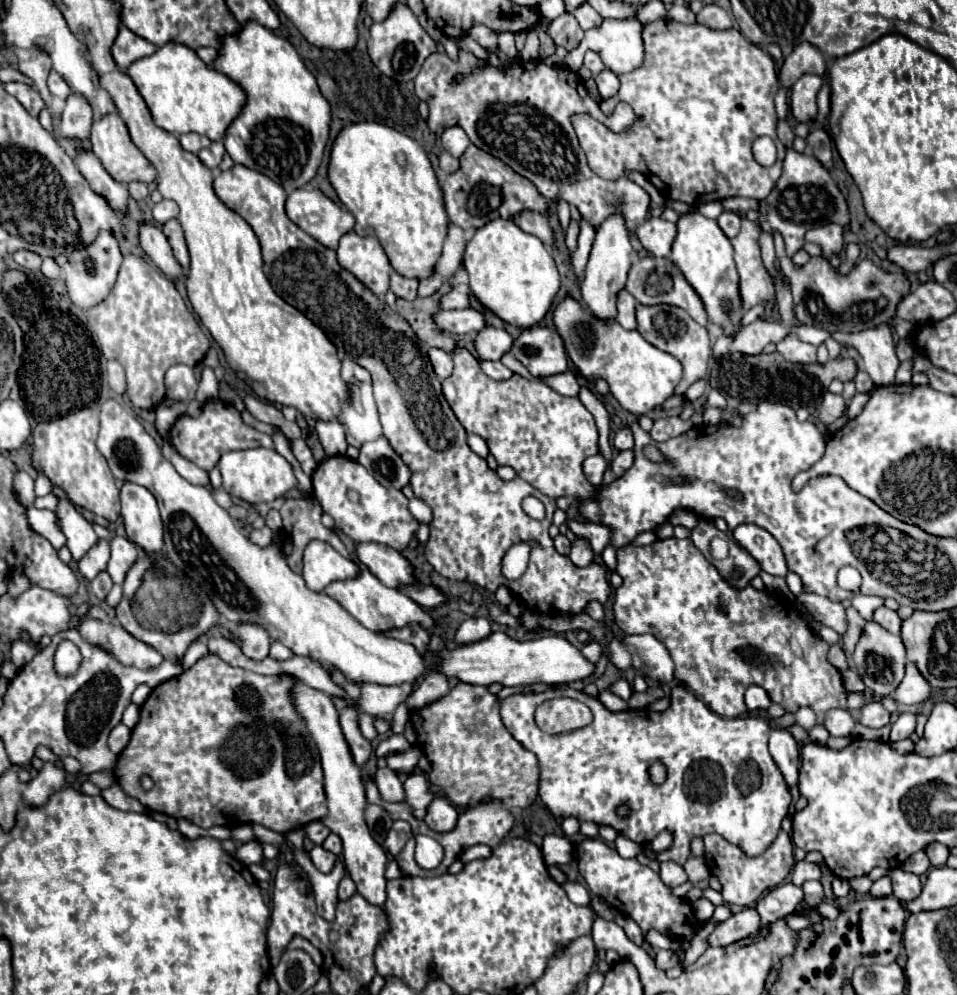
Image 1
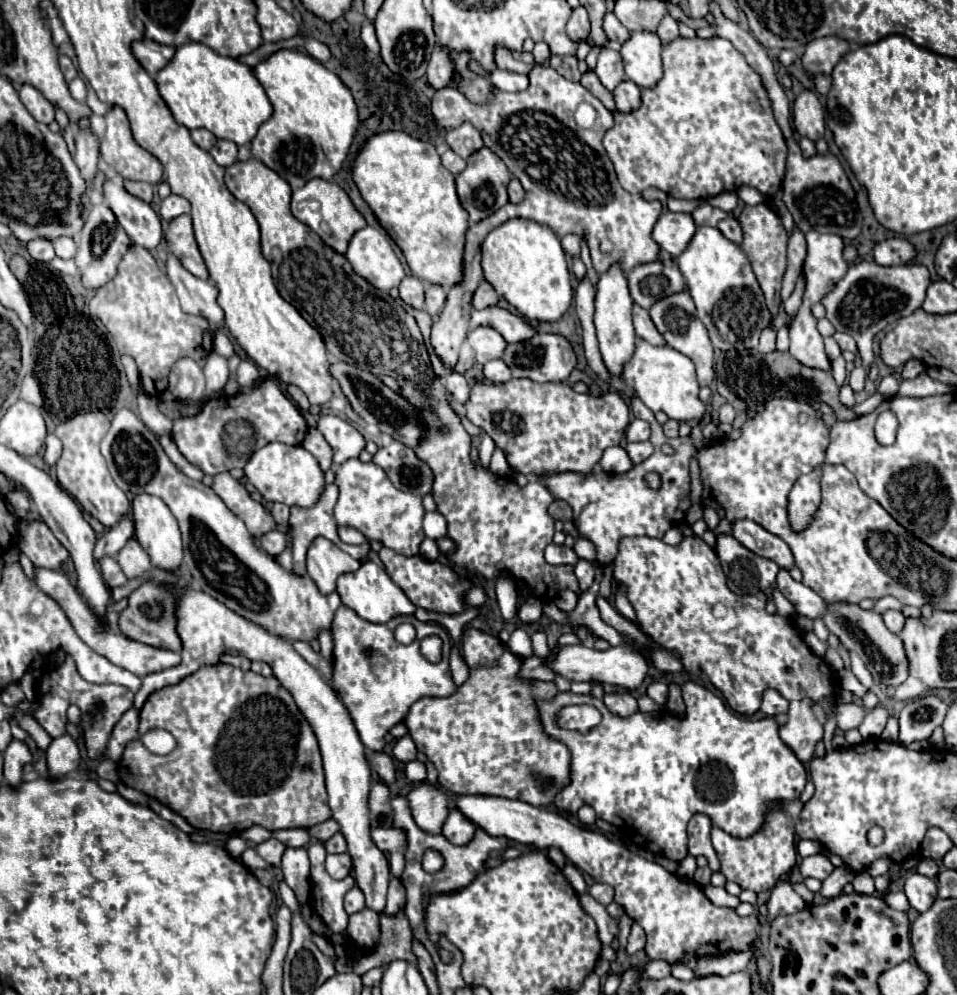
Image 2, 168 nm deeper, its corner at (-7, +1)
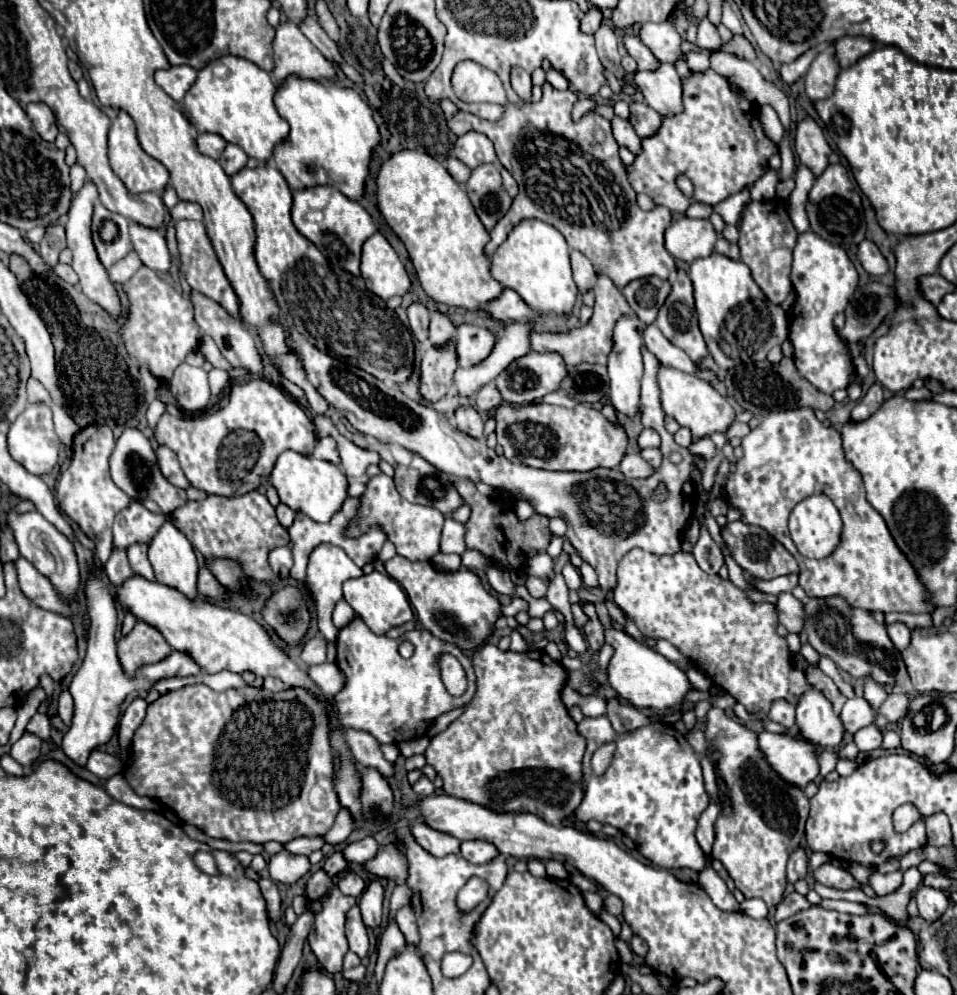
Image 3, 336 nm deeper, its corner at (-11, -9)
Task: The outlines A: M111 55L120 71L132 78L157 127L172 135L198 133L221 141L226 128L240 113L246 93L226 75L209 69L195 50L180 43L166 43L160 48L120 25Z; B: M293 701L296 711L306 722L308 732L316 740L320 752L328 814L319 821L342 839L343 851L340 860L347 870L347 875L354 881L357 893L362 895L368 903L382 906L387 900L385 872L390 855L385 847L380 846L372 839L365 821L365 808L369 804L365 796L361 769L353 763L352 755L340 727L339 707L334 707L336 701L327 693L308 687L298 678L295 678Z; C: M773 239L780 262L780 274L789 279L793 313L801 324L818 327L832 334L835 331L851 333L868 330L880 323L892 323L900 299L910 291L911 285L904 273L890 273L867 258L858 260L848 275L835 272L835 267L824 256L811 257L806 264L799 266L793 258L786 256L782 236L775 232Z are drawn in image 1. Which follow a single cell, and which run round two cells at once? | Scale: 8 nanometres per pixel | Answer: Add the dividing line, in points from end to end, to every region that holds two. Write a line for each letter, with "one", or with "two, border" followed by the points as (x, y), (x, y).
A: two, border (157, 49), (151, 54), (134, 60), (123, 72)
B: one
C: one

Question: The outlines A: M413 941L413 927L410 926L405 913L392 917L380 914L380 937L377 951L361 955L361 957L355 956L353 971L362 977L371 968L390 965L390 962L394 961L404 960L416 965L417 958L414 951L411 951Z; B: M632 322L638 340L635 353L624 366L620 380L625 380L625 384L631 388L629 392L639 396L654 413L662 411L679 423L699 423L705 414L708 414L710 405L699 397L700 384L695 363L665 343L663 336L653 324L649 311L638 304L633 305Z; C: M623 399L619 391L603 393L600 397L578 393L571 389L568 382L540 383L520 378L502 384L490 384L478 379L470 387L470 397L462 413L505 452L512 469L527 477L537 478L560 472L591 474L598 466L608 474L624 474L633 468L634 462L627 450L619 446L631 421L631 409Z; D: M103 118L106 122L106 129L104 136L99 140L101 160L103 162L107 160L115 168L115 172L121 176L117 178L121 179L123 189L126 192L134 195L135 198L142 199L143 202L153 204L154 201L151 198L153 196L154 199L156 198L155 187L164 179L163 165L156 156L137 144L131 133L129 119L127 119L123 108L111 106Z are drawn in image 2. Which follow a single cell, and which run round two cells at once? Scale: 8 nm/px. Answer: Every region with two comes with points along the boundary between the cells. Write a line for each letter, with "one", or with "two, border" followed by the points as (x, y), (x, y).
A: one
B: two, border (638, 338), (641, 337), (653, 345), (667, 345)
C: two, border (618, 445), (610, 446), (602, 453), (599, 465)
D: two, border (121, 180), (142, 180), (155, 186)

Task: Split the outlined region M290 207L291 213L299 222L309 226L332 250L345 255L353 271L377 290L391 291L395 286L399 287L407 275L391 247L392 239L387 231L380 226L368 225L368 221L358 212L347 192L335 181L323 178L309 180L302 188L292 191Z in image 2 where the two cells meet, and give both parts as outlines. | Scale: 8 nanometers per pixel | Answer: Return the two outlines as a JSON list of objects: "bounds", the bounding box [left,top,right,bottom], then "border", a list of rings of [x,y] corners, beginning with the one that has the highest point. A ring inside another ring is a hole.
[{"bounds":[290,178,368,255],"border":[[[313,178],[302,188],[292,191],[290,207],[291,213],[299,222],[309,226],[319,235],[323,243],[341,255],[346,254],[349,241],[351,241],[355,232],[368,225],[368,221],[358,212],[347,192],[335,181],[327,181],[323,178]]]},{"bounds":[345,225,407,291],"border":[[[367,225],[355,232],[345,254],[353,271],[381,291],[399,287],[407,275],[391,241],[383,227]]]}]

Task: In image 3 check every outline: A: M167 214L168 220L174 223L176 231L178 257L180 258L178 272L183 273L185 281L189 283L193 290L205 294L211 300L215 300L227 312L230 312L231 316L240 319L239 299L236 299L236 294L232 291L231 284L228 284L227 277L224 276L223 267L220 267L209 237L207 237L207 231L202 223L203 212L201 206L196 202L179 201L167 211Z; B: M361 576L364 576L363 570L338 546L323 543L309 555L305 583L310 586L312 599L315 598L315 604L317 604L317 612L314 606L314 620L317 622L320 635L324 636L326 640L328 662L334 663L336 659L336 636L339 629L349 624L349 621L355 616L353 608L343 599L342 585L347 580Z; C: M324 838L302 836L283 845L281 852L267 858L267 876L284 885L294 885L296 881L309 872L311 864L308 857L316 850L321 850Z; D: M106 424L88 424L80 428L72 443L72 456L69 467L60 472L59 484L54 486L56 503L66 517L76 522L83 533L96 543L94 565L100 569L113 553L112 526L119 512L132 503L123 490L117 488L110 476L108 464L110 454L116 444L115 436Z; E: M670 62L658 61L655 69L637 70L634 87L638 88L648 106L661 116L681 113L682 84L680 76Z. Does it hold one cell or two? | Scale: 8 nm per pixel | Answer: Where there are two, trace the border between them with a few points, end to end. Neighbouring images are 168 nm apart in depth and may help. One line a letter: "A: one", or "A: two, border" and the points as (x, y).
A: two, border (201, 221), (197, 219), (180, 219), (174, 223)
B: two, border (342, 599), (334, 606), (331, 613), (331, 621), (338, 629)
C: two, border (283, 849), (296, 854), (308, 856)
D: one
E: one

